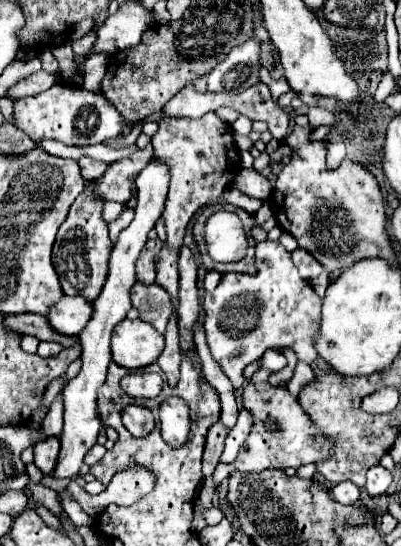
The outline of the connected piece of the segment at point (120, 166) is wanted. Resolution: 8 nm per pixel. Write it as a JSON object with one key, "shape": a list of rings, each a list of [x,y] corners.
{"shape":[[[152,146],[134,152],[128,158],[112,162],[104,176],[98,178],[98,194],[104,200],[114,202],[128,202],[130,200],[130,182],[138,176],[138,172],[150,162]]]}

